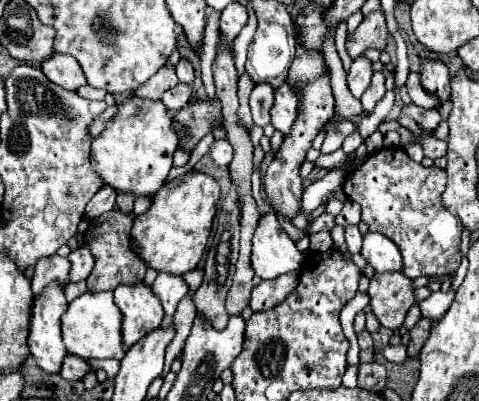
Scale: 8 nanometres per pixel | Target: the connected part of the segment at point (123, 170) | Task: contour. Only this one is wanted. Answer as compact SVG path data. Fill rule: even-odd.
M130 95L118 105L118 115L114 115L110 123L106 123L100 137L92 141L90 161L94 171L104 179L104 183L114 187L116 191L130 191L134 195L154 195L166 183L168 171L172 169L172 155L176 147L178 147L178 137L174 135L172 117L164 107L164 103L152 99L138 99L136 95Z

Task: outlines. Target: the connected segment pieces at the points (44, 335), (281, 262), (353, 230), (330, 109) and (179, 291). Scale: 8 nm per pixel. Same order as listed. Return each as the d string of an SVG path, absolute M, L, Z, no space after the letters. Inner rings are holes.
M60 283L48 285L44 293L34 299L28 347L36 365L46 373L60 373L62 361L68 355L60 335L60 317L66 309L68 301Z
M274 211L260 217L252 239L252 267L260 279L276 279L302 267L302 253L280 227Z
M346 225L344 227L344 237L347 244L347 250L352 254L358 254L358 249L362 247L362 235L356 225Z
M322 75L314 79L314 83L298 83L294 91L298 97L298 119L294 121L294 127L290 129L290 135L284 137L282 147L276 151L274 161L268 165L264 175L264 189L268 195L270 205L274 211L282 213L284 217L292 219L300 213L300 199L302 199L302 179L300 179L300 165L304 163L306 151L312 147L314 137L320 133L324 123L334 115L334 95L330 89L330 75Z
M158 273L154 285L152 285L154 295L160 299L162 309L168 317L174 315L178 301L188 293L188 285L184 283L182 277L170 275L170 273Z

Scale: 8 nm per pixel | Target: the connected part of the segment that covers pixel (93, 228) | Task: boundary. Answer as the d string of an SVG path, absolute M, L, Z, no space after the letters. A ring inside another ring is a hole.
M110 211L110 213L104 213L98 219L90 221L90 227L84 235L86 243L90 245L92 255L96 259L96 265L90 273L90 277L86 279L90 293L114 291L118 285L134 285L134 283L140 283L144 279L146 265L132 251L132 241L130 241L132 221L134 221L134 217L126 215L124 211Z

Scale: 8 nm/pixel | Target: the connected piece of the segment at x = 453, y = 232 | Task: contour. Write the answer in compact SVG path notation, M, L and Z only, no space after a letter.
M380 149L368 159L358 165L354 171L350 171L346 177L348 183L344 183L344 193L348 199L360 203L362 207L362 221L368 223L370 231L378 231L392 239L402 255L402 273L410 279L416 279L420 275L428 277L442 277L456 273L460 265L460 233L462 223L458 223L458 217L454 217L444 205L442 205L442 191L446 187L446 173L436 167L422 167L420 163L414 163L404 149Z

